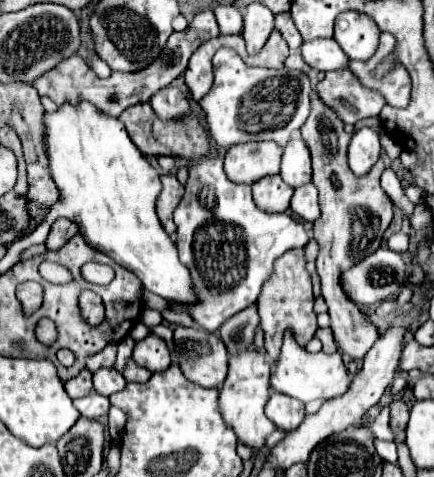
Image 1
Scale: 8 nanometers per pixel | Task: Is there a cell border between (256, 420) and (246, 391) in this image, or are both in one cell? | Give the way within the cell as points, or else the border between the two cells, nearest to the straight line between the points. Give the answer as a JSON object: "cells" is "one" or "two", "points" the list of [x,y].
{"cells":"one","points":[[251,406]]}

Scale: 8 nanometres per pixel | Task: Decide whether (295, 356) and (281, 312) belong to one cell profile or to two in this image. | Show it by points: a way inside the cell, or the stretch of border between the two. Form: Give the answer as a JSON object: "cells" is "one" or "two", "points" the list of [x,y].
{"cells":"two","points":[[273,368],[276,367],[278,362],[278,355],[280,354],[286,331],[292,331],[295,342],[298,342],[299,346],[305,347]]}

